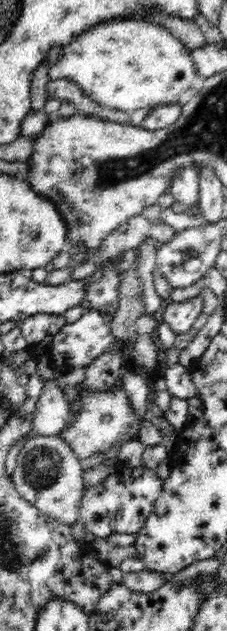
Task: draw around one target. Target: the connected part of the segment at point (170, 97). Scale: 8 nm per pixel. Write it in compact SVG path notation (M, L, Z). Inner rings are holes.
M121 18L94 25L92 29L80 33L80 37L72 39L72 43L64 45L58 61L49 66L48 77L68 78L102 107L132 113L136 109L146 109L152 105L178 104L178 99L184 91L190 89L197 74L189 51L165 27L142 19Z

